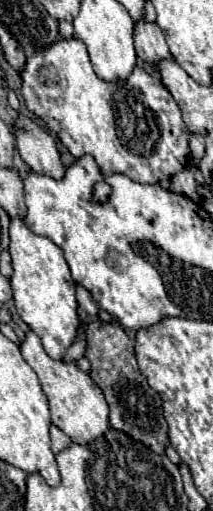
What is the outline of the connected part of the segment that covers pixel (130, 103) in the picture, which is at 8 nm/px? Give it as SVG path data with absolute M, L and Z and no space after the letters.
M73 37L61 39L59 43L47 47L47 51L27 59L21 77L21 93L29 111L41 117L47 123L47 127L53 133L57 133L57 137L73 157L93 155L103 175L123 173L139 183L159 183L171 179L175 173L187 167L191 131L183 123L179 105L171 97L171 93L143 69L135 67L131 77L125 81L105 83L99 77L95 77L85 43Z

